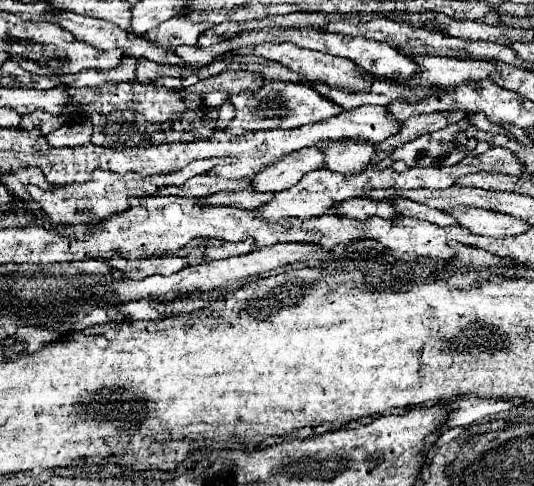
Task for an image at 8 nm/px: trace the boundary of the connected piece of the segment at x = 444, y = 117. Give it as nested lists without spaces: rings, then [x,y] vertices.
[[[450,109],[450,111],[410,117],[402,125],[402,131],[398,131],[398,135],[392,135],[392,137],[388,137],[388,141],[374,145],[378,155],[374,155],[374,161],[370,161],[370,167],[376,167],[380,161],[384,161],[392,153],[394,147],[400,147],[400,145],[408,143],[410,139],[414,141],[418,135],[422,137],[424,133],[434,133],[434,131],[440,131],[442,127],[448,127],[448,125],[452,125],[456,121],[462,121],[464,115],[466,113],[462,109]]]

